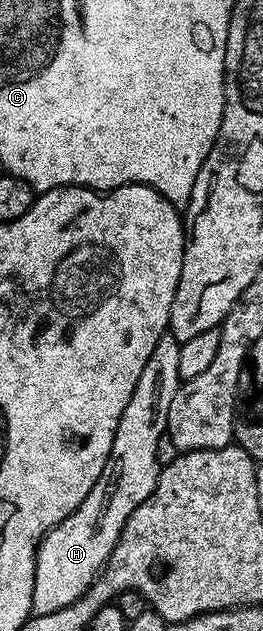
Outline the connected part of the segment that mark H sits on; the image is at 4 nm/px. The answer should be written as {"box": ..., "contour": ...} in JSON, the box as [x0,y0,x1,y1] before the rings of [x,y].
{"box":[31,334,181,615],"contour":[[[170,334],[159,339],[153,354],[149,354],[149,362],[145,362],[145,370],[141,370],[141,378],[137,378],[129,406],[125,406],[121,414],[107,471],[97,490],[40,542],[39,551],[35,553],[35,586],[31,603],[34,615],[58,612],[86,594],[117,546],[121,530],[133,510],[153,494],[161,467],[159,443],[162,440],[164,443],[169,406],[181,383],[177,366],[179,346],[180,341]]]}

